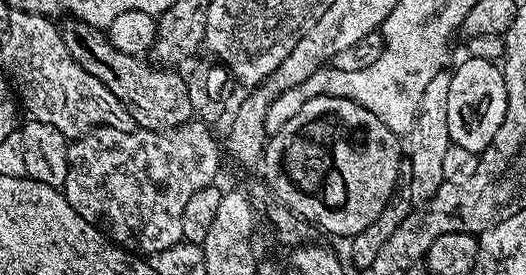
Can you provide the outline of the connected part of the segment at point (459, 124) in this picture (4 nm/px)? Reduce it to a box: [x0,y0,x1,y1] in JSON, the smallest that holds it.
[446,56,508,147]

